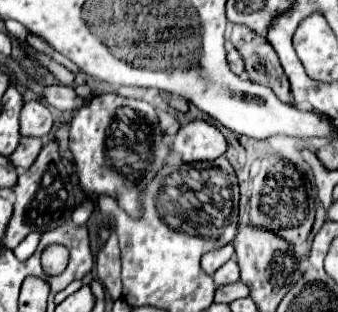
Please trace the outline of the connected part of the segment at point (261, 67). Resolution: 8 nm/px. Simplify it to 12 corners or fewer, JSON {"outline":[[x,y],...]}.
{"outline":[[246,33],[248,79],[290,101],[290,83],[276,51]]}

